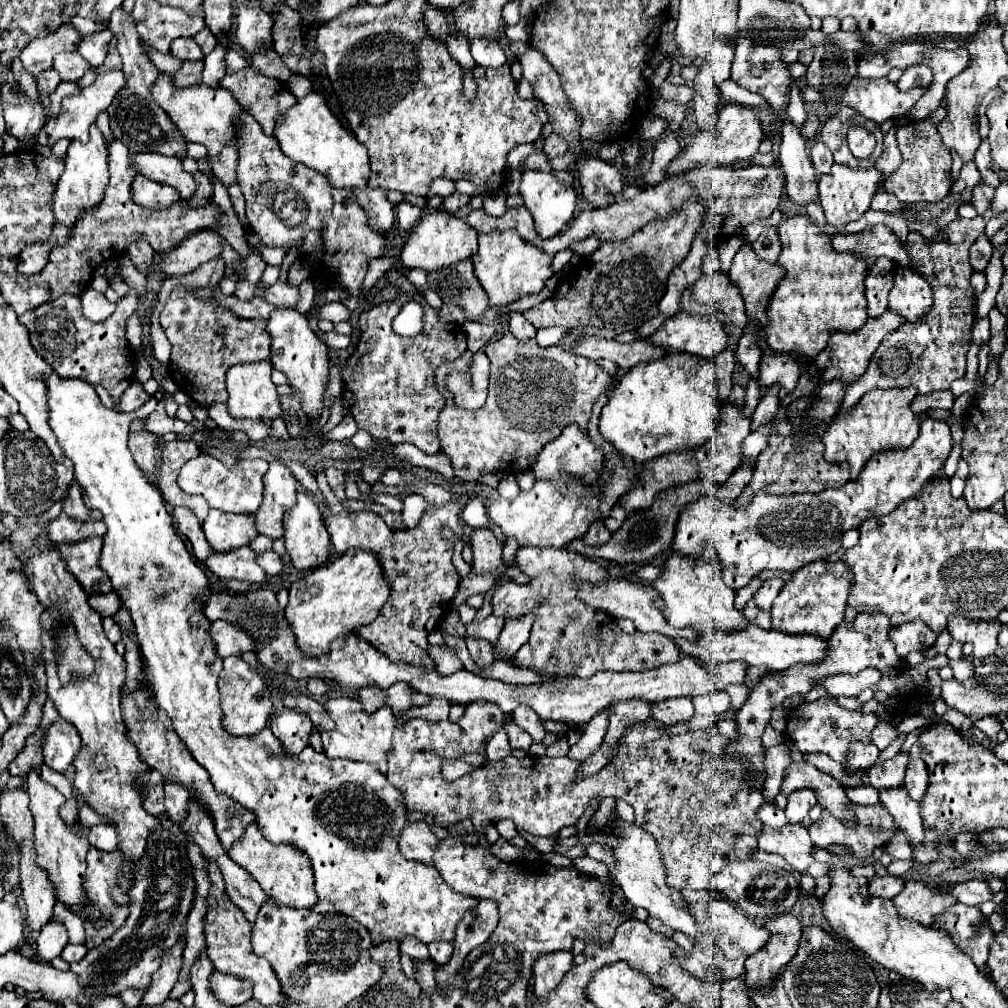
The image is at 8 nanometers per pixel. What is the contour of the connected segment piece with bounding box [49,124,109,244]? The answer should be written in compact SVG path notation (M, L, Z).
M97 124L91 126L89 130L89 142L71 142L65 158L65 170L57 182L55 194L53 194L53 212L55 212L55 230L49 238L51 244L63 244L71 232L73 222L81 216L83 210L93 208L101 196L103 190L109 182L109 172L107 172L107 140L99 132Z

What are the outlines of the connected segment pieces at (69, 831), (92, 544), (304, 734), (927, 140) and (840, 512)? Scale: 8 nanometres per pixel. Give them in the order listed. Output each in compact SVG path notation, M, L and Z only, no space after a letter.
M31 770L29 776L27 776L27 792L29 792L29 798L31 798L29 810L31 810L33 820L35 820L35 848L39 852L41 868L47 870L59 902L67 904L69 908L83 906L87 902L87 898L83 894L81 880L83 880L83 874L85 874L85 854L89 850L89 842L87 842L85 836L79 836L79 830L75 826L67 824L59 816L59 810L63 808L67 798L61 792L57 792L57 788L47 784L41 778L41 774L35 772L35 770Z
M91 538L79 544L59 544L59 550L67 560L67 570L83 584L87 594L113 590L109 576L99 570L101 546L101 538Z
M289 708L275 710L269 726L271 732L279 738L283 750L292 755L298 755L309 744L309 734L313 732L313 724L307 714Z
M943 98L931 116L923 120L909 120L907 126L897 130L897 144L903 154L903 162L891 176L887 176L885 186L891 186L899 202L939 202L951 192L951 154L945 150L945 146L941 146L937 134L937 124L941 118L945 118L945 112L947 100Z
M925 418L917 440L909 450L879 454L865 464L861 478L845 486L819 494L769 496L757 494L745 508L721 502L711 496L699 496L687 504L675 524L671 548L698 558L707 544L713 544L723 562L725 584L739 590L763 570L799 570L809 562L823 560L841 546L843 532L859 528L869 516L885 516L907 498L913 498L927 480L937 476L953 450L953 438L945 420Z

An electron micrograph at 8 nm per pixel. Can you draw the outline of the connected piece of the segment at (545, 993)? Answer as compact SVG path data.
M573 952L545 954L533 964L535 974L535 996L541 1002L549 1000L549 992L557 988L565 972L573 966Z

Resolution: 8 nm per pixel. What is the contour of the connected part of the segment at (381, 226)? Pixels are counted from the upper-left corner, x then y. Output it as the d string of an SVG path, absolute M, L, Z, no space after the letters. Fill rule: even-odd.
M353 188L359 206L369 214L375 230L389 230L395 224L395 204L389 202L385 188Z

